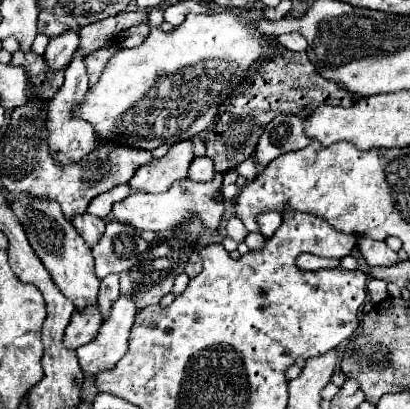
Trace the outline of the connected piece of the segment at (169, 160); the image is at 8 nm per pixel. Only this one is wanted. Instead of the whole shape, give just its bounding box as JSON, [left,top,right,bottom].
[127,141,193,193]

